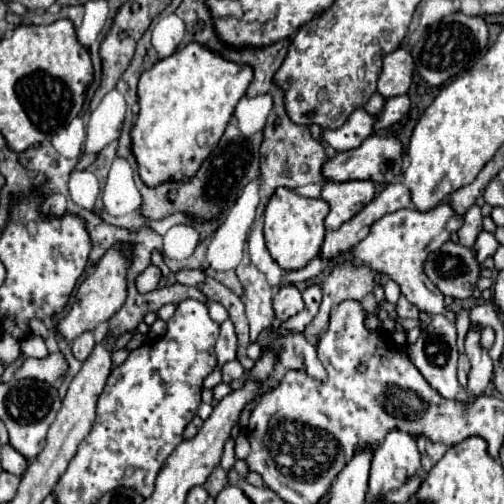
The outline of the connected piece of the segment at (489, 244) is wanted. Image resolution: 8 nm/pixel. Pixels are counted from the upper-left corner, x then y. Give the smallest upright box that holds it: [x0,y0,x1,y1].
[472,231,500,263]

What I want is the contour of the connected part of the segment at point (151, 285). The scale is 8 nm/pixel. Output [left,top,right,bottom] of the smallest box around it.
[136,265,160,293]

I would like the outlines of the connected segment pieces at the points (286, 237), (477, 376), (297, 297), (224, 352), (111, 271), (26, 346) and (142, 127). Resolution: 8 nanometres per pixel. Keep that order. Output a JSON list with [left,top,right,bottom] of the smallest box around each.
[[264,189,328,271],[464,325,492,399],[274,285,304,323],[216,319,236,367],[58,251,130,343],[22,335,48,359],[130,43,250,187]]

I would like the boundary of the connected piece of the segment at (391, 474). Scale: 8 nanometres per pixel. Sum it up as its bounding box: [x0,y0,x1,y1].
[370,431,420,499]

